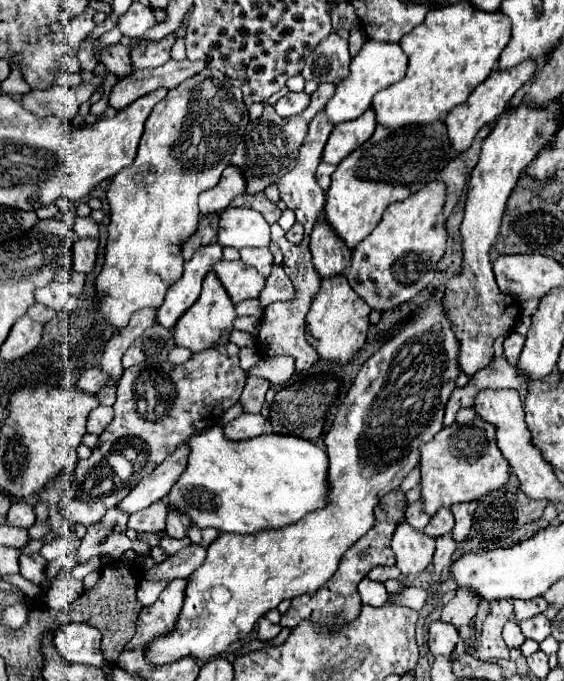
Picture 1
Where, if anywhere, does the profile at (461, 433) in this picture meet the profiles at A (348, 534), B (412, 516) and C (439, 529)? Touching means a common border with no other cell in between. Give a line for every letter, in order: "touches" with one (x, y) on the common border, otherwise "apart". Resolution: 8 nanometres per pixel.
A: touches (426, 442)
B: touches (424, 507)
C: touches (439, 509)

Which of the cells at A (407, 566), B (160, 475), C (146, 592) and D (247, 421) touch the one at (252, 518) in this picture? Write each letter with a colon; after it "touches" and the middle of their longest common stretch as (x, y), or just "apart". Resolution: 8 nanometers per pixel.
A: apart
B: touches (185, 468)
C: apart
D: touches (238, 441)

